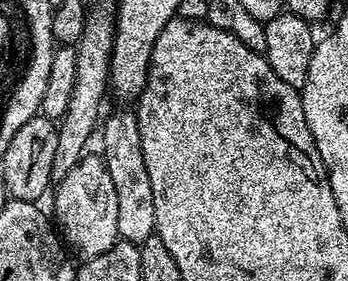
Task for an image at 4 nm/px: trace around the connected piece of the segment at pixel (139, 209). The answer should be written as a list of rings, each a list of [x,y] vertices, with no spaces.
[[[120,110],[124,112],[112,112],[102,124],[102,132],[104,128],[104,150],[102,150],[102,157],[105,162],[107,170],[110,172],[111,181],[114,182],[115,193],[118,194],[118,236],[119,239],[130,242],[131,244],[139,245],[142,242],[146,242],[146,238],[156,235],[156,219],[154,218],[154,193],[150,191],[150,174],[146,174],[146,158],[144,157],[144,151],[142,150],[142,134],[140,133],[140,121],[137,113],[132,110]]]

